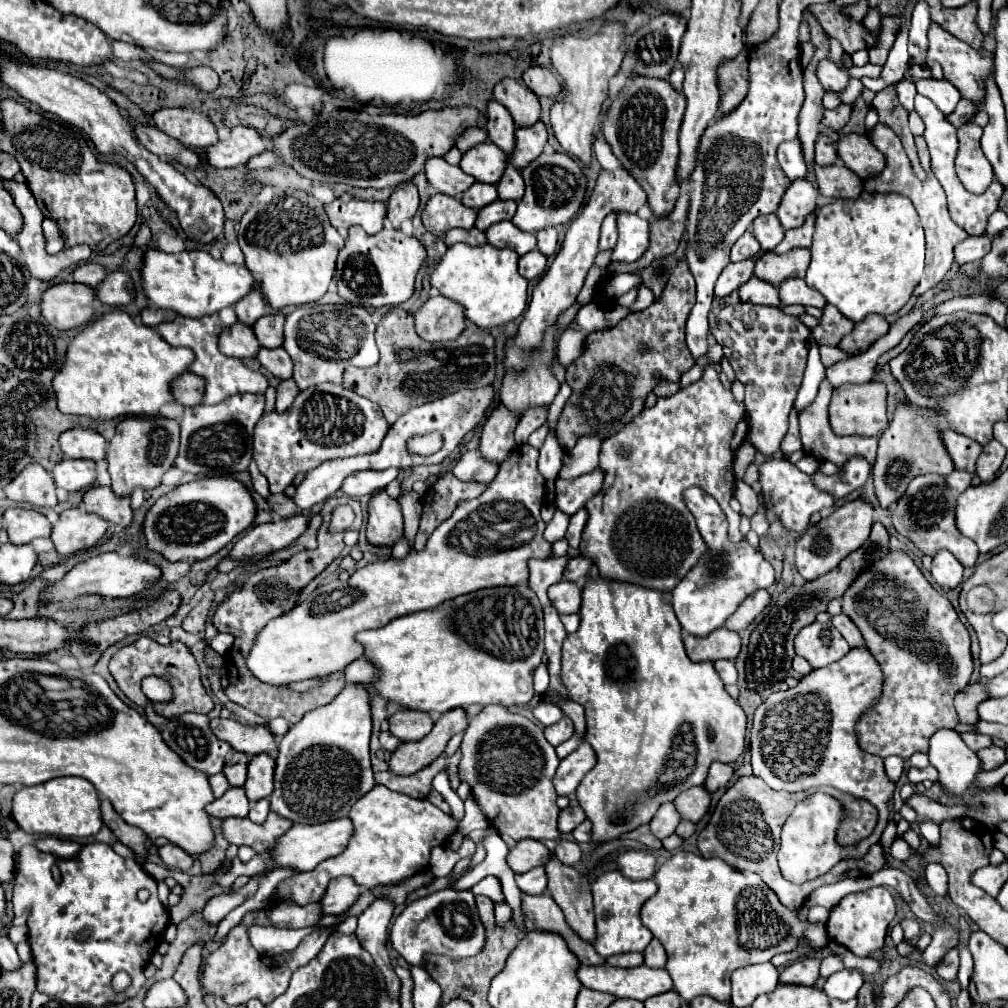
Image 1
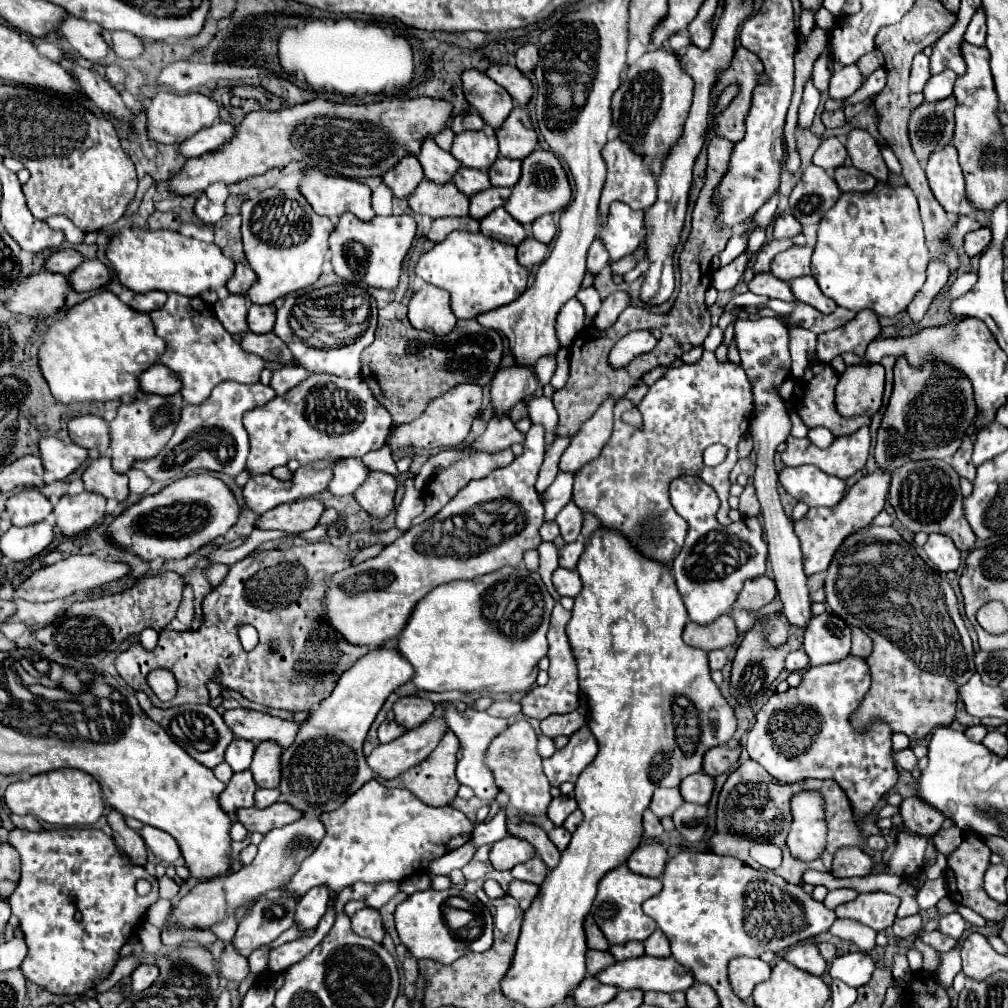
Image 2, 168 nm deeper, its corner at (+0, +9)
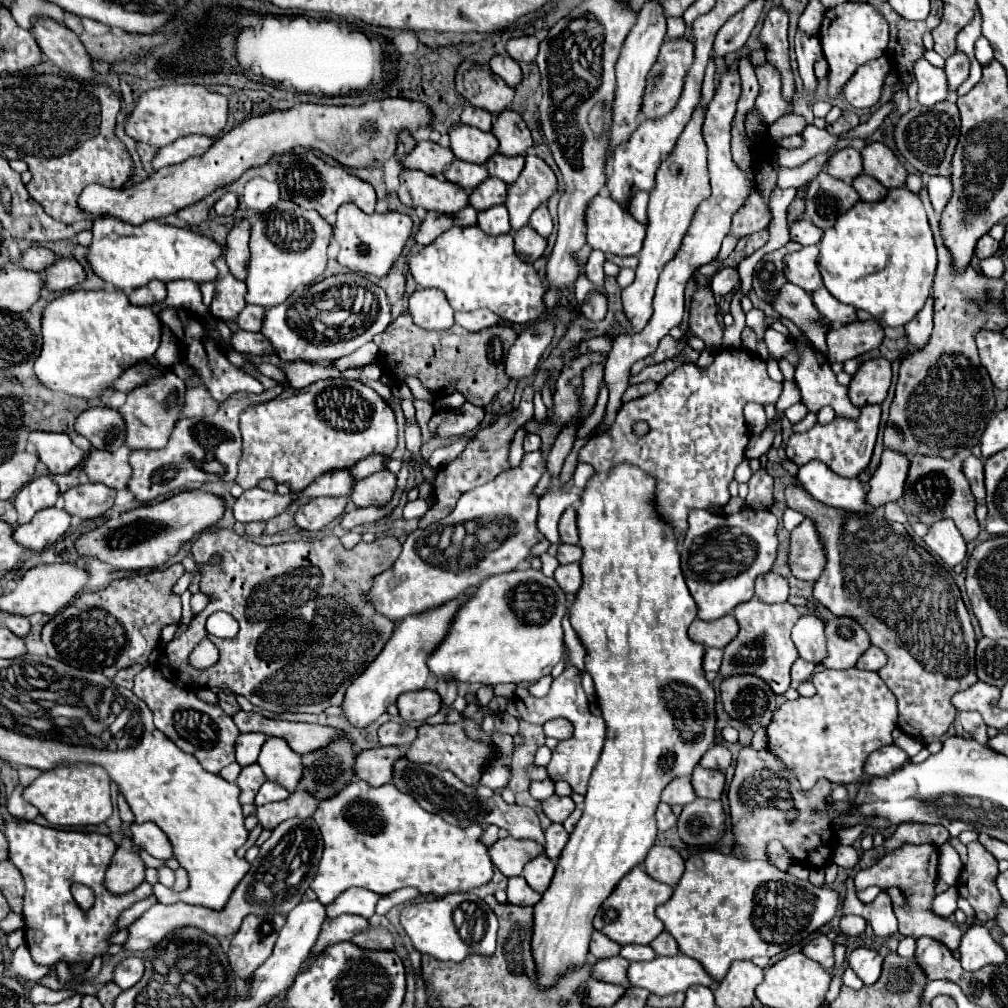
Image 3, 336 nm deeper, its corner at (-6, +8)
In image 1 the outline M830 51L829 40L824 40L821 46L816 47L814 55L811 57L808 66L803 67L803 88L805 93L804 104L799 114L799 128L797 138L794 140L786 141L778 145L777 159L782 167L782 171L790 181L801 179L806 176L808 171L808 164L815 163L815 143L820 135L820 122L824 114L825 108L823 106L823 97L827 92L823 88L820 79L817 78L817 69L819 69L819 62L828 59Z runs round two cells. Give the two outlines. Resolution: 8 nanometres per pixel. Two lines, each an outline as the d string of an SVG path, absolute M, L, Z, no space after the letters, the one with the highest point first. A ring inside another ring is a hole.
M824 40L816 47L808 66L803 67L804 104L799 114L799 138L806 163L815 163L815 143L820 135L820 122L824 114L823 97L827 92L820 79L817 78L819 62L828 59L830 51L829 40Z
M794 138L794 140L778 145L777 159L782 171L790 181L806 176L808 163L804 159L803 148L799 138Z

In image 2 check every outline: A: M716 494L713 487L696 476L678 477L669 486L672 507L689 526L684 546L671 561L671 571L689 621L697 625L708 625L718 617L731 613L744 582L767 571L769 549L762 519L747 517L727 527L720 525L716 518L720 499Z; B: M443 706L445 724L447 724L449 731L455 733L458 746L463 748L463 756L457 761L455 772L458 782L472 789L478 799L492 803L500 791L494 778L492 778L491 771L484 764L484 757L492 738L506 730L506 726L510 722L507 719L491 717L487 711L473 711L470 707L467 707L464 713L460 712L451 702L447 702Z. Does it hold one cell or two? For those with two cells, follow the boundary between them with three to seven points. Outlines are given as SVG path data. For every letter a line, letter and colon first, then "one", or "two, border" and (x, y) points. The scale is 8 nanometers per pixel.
A: one
B: one

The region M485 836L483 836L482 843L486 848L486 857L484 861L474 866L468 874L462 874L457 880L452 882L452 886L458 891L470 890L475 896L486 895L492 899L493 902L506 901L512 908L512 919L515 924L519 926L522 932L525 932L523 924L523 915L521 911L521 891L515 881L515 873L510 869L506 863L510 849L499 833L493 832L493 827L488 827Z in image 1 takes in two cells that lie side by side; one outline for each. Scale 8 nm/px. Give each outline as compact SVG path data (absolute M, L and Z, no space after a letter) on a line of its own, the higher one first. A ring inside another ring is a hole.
M488 827L482 843L486 848L484 861L474 866L468 874L462 874L457 880L452 882L452 886L458 891L470 890L477 882L489 875L495 875L501 882L505 901L512 908L512 919L525 932L523 915L521 911L521 891L515 881L515 873L506 863L510 849L499 833L493 832L493 827Z
M495 875L486 876L486 878L477 882L475 886L472 886L470 891L472 891L475 896L486 895L492 899L493 902L505 901L501 882L499 882L499 879L496 878Z

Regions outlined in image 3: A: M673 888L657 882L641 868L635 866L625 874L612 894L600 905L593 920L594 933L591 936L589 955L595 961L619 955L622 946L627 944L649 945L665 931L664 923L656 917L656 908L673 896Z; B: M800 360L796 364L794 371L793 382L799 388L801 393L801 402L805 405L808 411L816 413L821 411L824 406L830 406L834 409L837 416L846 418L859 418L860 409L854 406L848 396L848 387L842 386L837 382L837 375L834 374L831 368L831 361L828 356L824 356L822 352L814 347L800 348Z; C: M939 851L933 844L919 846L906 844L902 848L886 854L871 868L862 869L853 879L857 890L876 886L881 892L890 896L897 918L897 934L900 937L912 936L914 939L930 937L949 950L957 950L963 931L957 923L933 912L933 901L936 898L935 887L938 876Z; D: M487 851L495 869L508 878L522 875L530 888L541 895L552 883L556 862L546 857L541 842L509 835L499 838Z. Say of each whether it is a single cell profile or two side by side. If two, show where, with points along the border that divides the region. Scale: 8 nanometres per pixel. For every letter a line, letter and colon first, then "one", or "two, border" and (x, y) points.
A: two, border (595, 931), (601, 931), (621, 946)
B: one
C: one
D: two, border (543, 853), (534, 857), (522, 869), (521, 874)

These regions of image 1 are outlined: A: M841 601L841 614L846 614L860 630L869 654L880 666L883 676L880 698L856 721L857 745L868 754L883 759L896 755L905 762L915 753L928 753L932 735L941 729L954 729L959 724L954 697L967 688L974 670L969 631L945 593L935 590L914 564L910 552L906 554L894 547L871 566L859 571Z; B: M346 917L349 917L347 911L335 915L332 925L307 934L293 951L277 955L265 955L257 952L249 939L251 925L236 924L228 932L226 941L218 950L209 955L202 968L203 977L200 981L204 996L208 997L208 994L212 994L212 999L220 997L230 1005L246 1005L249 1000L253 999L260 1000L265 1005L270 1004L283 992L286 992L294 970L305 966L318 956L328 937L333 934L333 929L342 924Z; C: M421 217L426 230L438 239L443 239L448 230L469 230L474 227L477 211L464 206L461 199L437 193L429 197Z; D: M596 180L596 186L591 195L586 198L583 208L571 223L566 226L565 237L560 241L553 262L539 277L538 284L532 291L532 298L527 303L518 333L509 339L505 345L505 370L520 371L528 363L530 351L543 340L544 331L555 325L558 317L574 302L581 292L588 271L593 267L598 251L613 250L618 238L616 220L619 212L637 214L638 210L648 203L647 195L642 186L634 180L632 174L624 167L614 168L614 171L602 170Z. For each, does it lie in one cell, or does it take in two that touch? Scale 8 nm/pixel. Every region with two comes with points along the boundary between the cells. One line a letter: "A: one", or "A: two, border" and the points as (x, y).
A: one
B: one
C: one
D: two, border (617, 213), (611, 212), (602, 221), (597, 243), (599, 249)

